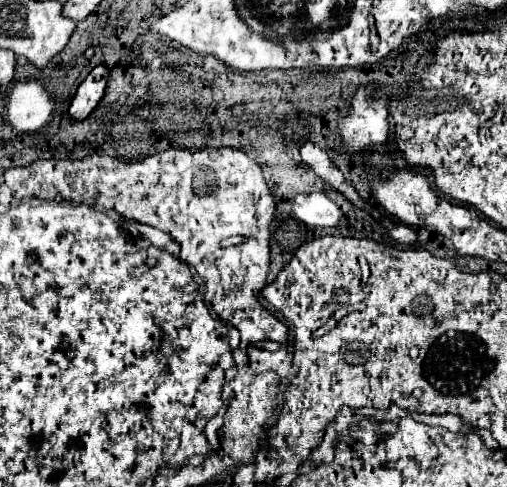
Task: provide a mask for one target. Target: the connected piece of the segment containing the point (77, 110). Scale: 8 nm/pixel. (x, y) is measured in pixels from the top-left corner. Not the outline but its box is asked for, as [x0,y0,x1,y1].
[70,65,108,121]

